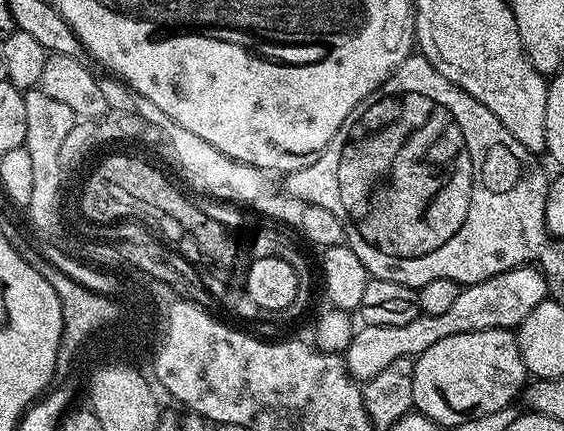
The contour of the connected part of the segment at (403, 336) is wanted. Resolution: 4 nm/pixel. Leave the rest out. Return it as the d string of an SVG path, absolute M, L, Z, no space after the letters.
M522 265L519 269L504 271L492 279L484 279L475 285L462 288L452 307L440 315L422 313L404 327L376 327L363 324L359 333L350 339L350 346L344 351L346 366L355 379L365 383L372 380L388 363L401 357L418 357L428 347L448 339L448 335L475 333L489 329L513 330L541 301L547 300L546 276L534 265Z

